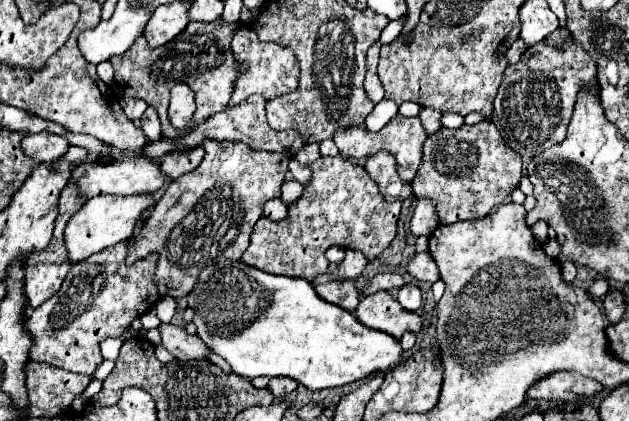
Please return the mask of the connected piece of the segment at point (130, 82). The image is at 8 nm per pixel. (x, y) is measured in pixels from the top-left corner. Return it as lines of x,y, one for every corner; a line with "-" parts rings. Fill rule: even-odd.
223,19
211,23
189,23
187,29
181,31
173,41
157,49
151,49
147,45
147,39
139,37
125,55
111,59
115,67
115,81
123,89
123,93
139,97
157,109
165,137
179,137
181,131
175,129
167,117
171,87
175,83
185,83
195,93
197,110
191,125
199,124
213,113
223,111
231,97
231,85
235,85
235,77
239,75
239,69
235,69
235,57
231,53
231,37
235,35
235,29
239,29
239,23
225,23

